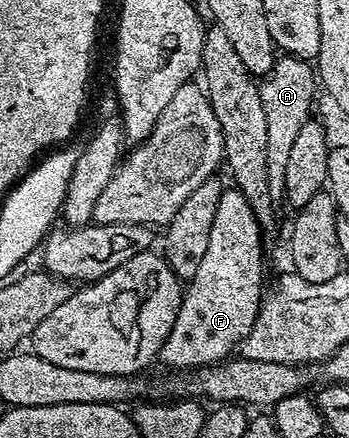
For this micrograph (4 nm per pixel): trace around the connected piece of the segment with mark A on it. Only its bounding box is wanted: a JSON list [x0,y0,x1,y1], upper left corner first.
[259,55,315,203]

